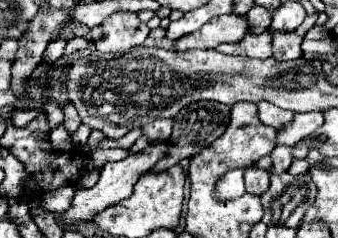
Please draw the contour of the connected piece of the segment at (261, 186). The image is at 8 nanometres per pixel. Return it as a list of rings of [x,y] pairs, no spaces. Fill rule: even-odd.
[[[251,166],[245,170],[245,186],[251,194],[261,194],[269,186],[269,170],[261,170],[257,166]]]

